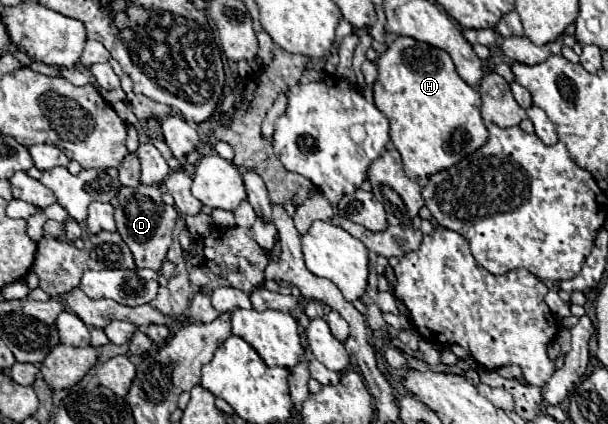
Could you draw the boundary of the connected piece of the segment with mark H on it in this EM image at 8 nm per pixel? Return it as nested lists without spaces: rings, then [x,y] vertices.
[[[397,37],[389,49],[379,55],[377,61],[379,75],[373,83],[375,93],[375,105],[383,115],[387,115],[391,125],[391,141],[395,149],[401,153],[403,169],[407,171],[407,177],[429,177],[443,169],[453,167],[467,155],[475,153],[485,141],[487,141],[487,127],[481,121],[481,97],[479,91],[475,91],[471,85],[467,85],[455,71],[455,65],[443,49],[431,47],[427,43],[415,41],[413,37]]]

